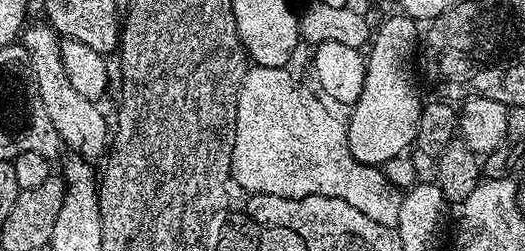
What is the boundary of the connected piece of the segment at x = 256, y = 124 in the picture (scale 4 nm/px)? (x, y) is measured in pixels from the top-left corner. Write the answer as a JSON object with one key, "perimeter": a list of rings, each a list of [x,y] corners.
{"perimeter":[[[254,65],[242,79],[236,105],[236,141],[230,170],[233,182],[239,183],[246,193],[255,195],[272,193],[276,197],[289,199],[309,195],[336,197],[340,201],[348,201],[352,209],[360,209],[364,217],[372,217],[372,221],[385,227],[397,228],[403,192],[388,181],[381,166],[370,167],[352,158],[346,140],[346,123],[338,120],[317,94],[314,96],[308,88],[301,87],[288,72],[286,67]]]}

